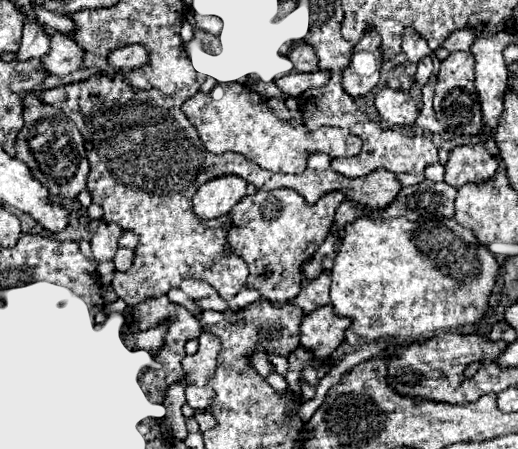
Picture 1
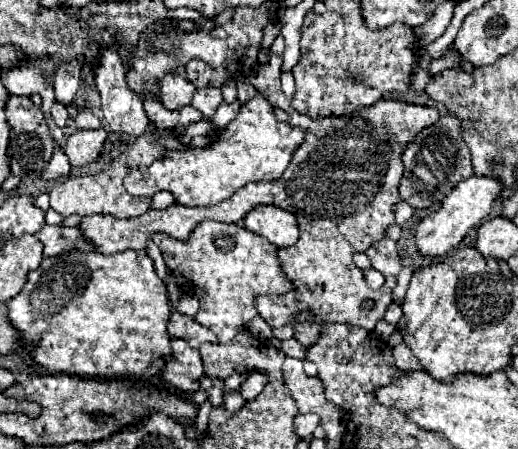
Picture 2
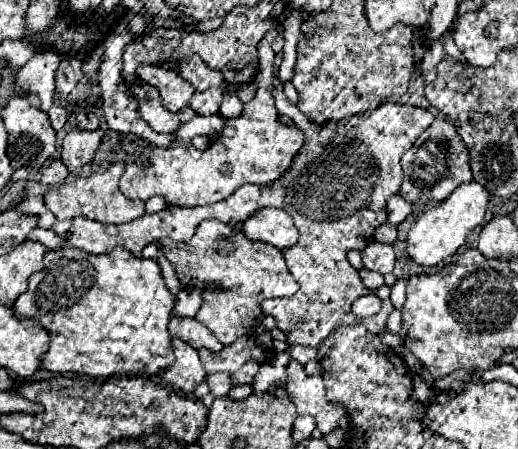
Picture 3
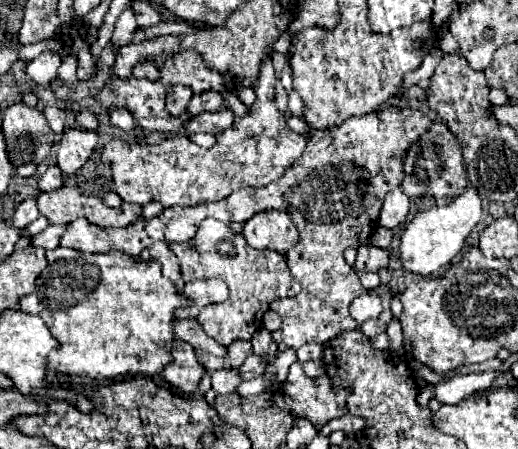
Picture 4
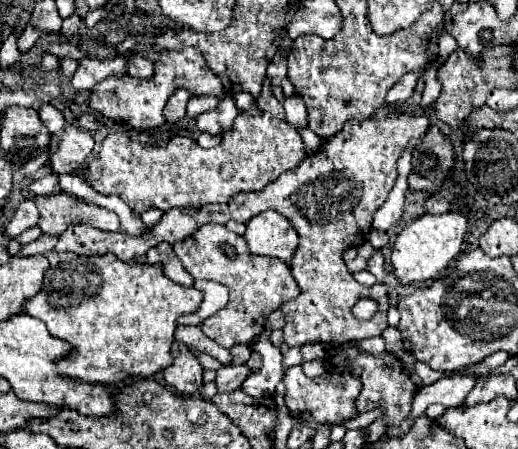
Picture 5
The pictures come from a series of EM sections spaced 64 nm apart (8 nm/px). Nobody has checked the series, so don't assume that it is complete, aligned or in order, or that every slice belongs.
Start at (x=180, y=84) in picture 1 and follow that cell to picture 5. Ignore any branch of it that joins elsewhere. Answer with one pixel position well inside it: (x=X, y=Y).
(x=348, y=78)

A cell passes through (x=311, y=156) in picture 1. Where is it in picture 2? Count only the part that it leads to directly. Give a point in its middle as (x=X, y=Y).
(x=160, y=201)

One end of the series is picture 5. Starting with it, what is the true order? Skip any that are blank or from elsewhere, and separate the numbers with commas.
5, 4, 3, 2, 1

